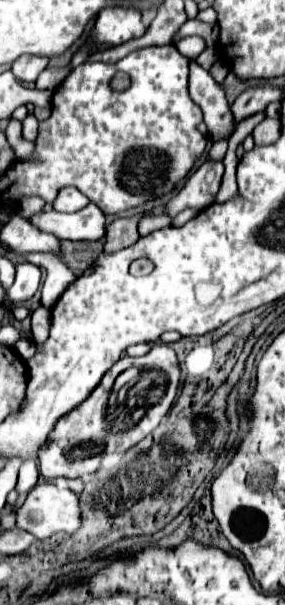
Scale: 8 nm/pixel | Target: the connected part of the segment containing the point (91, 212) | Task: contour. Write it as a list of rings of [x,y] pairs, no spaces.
[[[93,204],[73,214],[43,210],[31,216],[29,222],[61,240],[99,240],[105,236],[105,214]]]

